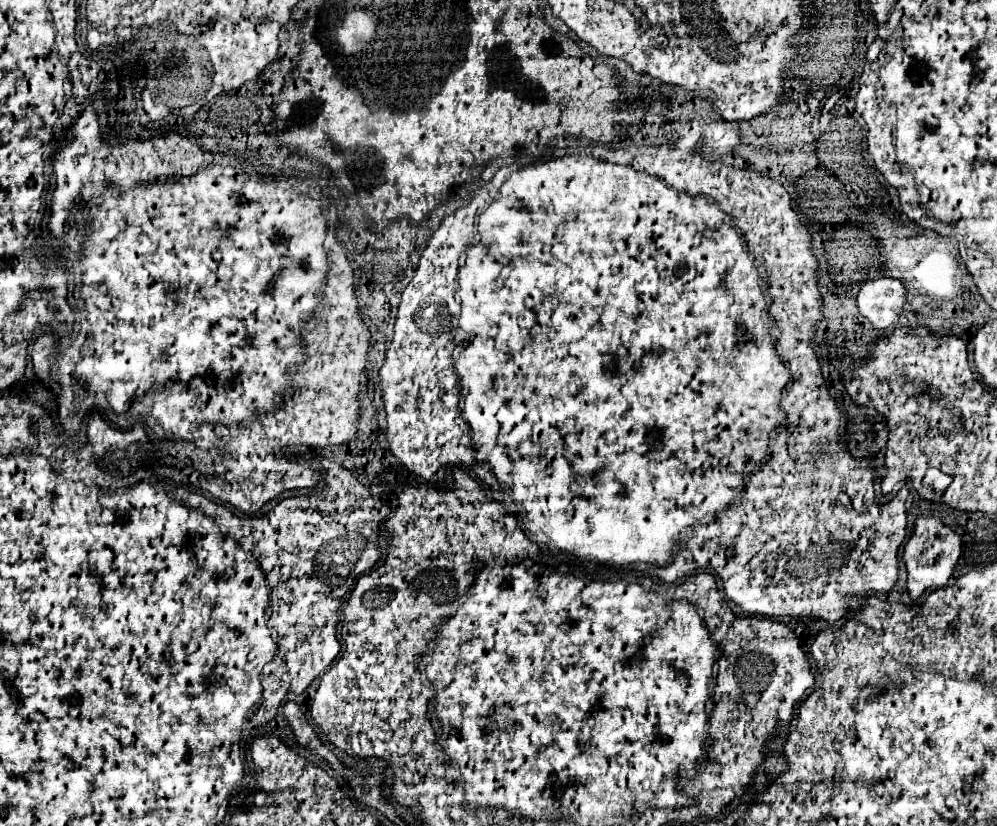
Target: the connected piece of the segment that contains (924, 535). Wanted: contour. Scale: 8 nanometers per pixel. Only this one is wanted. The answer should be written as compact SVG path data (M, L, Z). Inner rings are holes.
M918 516L902 554L902 560L908 570L908 594L912 596L912 600L918 600L922 592L928 588L946 586L960 558L960 552L962 552L962 538L954 530L950 530L940 518Z

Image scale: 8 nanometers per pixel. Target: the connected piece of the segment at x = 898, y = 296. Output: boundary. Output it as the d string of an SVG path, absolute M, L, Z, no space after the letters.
M880 276L860 288L858 310L876 330L884 332L898 322L906 298L906 288L900 280Z

